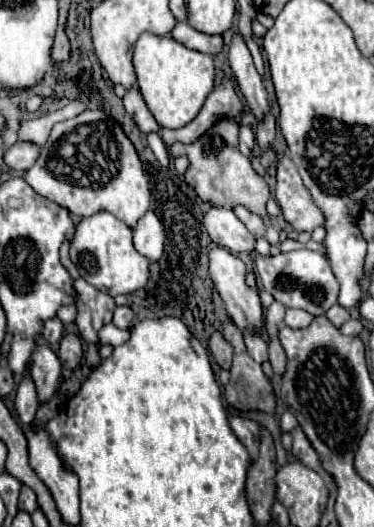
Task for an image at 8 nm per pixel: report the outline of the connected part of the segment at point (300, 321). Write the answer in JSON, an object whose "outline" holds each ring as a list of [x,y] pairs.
{"outline":[[[289,308],[285,312],[285,326],[289,326],[289,328],[305,328],[305,326],[309,326],[311,320],[313,320],[313,316],[305,314],[305,310]]]}

